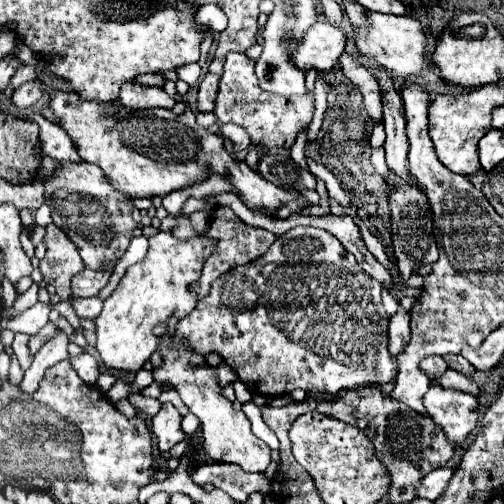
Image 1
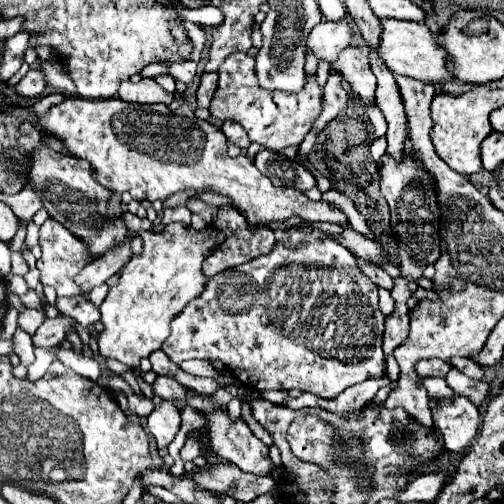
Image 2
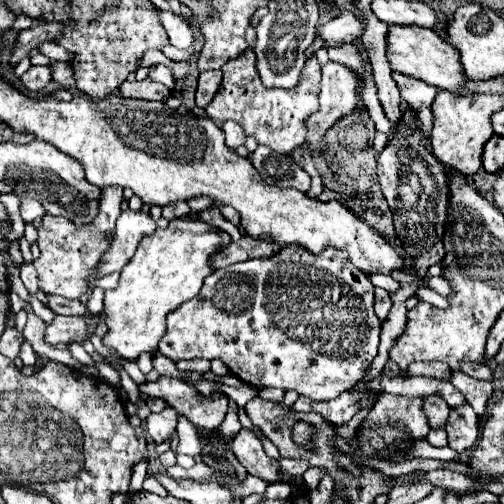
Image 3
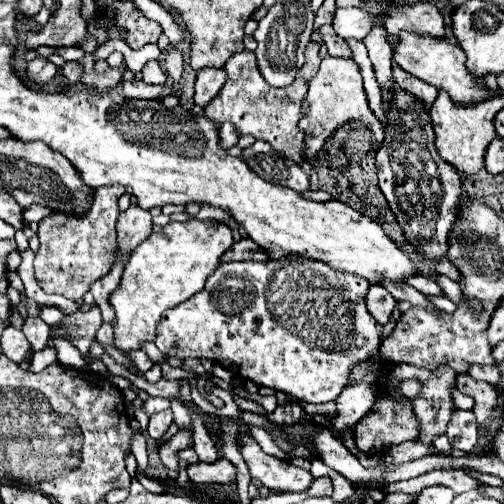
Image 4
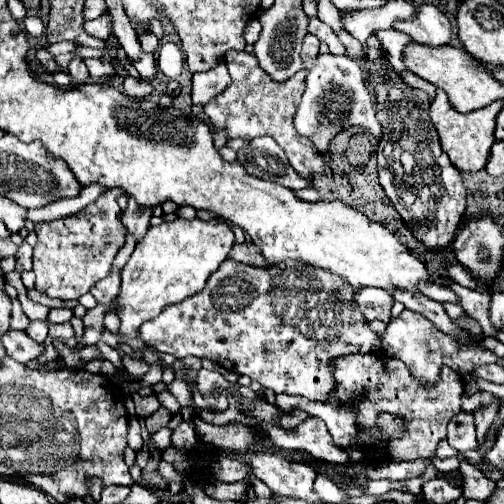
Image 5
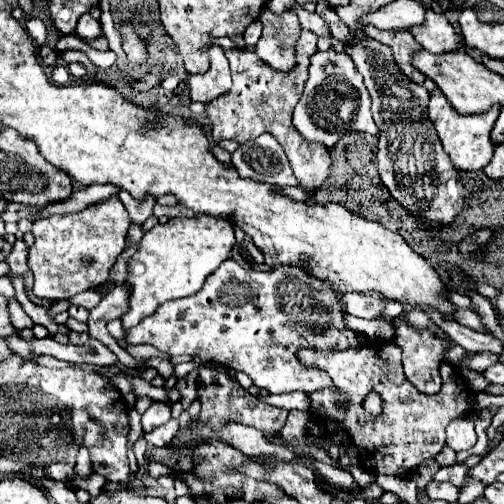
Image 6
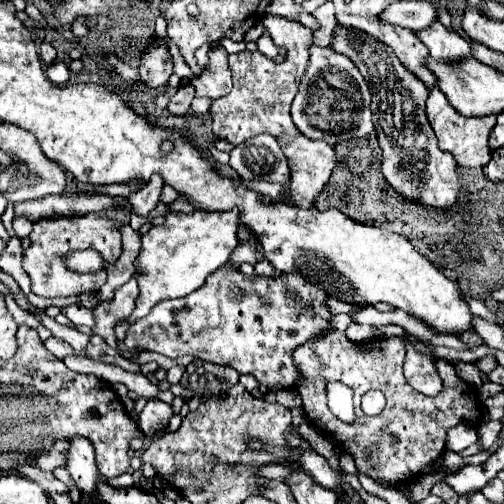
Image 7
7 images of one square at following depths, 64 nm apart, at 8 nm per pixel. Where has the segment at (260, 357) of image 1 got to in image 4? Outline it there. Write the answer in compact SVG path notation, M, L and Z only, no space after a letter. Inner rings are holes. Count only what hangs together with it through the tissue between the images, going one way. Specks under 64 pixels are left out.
M304 256L268 258L266 262L226 262L208 276L204 290L164 312L160 336L154 344L170 358L208 358L258 386L294 394L298 400L324 404L334 400L348 384L352 368L380 350L380 326L366 308L370 282L362 276L330 268Z

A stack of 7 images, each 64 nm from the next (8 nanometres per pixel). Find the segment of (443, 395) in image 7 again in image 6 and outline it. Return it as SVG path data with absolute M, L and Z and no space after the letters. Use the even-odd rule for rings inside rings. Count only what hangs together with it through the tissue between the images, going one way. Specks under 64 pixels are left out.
M392 342L372 344L368 348L346 348L332 352L298 352L304 364L316 364L324 368L332 382L340 382L340 392L346 398L346 408L350 408L350 420L346 414L336 408L336 388L324 388L310 396L314 412L326 418L334 418L342 422L350 434L350 442L358 448L360 458L368 472L372 474L388 474L402 476L414 472L422 462L432 460L442 446L446 444L446 426L456 416L466 416L468 396L466 396L466 380L460 372L454 370L452 364L442 364L442 388L438 394L430 396L416 390L402 372L400 348ZM376 392L382 396L382 416L372 416L364 410L366 394Z

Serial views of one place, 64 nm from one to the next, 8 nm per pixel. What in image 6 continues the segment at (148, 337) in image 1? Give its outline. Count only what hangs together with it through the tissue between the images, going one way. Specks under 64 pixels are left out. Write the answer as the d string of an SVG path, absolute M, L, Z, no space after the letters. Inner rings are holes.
M214 216L170 218L166 224L158 224L144 232L138 250L128 262L128 278L124 284L130 288L130 310L122 314L122 328L130 330L168 300L196 294L204 286L204 280L230 258L234 244L232 222Z

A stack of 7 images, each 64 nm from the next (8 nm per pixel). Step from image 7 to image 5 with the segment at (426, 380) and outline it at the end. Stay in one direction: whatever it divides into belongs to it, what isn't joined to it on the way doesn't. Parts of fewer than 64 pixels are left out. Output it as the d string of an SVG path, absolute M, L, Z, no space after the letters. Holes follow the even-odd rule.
M404 310L400 316L392 318L390 324L386 326L384 336L382 336L382 352L390 358L400 358L410 368L410 372L420 382L424 382L424 386L427 388L435 386L439 378L440 368L444 364L452 366L452 370L456 370L460 376L464 376L464 374L470 374L478 366L497 363L498 358L493 352L478 346L478 342L484 338L484 332L482 332L482 326L474 318L462 316L460 320L456 320L456 324L460 326L460 330L466 336L470 336L470 342L464 342L464 340L454 338L450 334L444 334L442 330L438 330L436 324L432 324L428 318L424 318L418 312Z

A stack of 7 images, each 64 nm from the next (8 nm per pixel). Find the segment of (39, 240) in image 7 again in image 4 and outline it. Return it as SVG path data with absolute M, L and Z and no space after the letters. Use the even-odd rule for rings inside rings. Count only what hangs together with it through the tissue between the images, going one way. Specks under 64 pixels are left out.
M102 186L96 190L96 198L92 208L88 210L88 214L76 218L76 216L64 216L64 214L52 214L42 218L38 224L38 238L40 238L40 250L36 254L34 260L34 268L36 268L36 278L38 284L44 292L48 294L60 294L66 296L70 300L82 300L82 296L90 290L90 284L96 282L98 278L102 278L104 274L108 274L108 270L112 268L112 264L108 264L108 260L112 260L112 252L116 252L116 220L118 220L118 198L124 194L122 186Z

